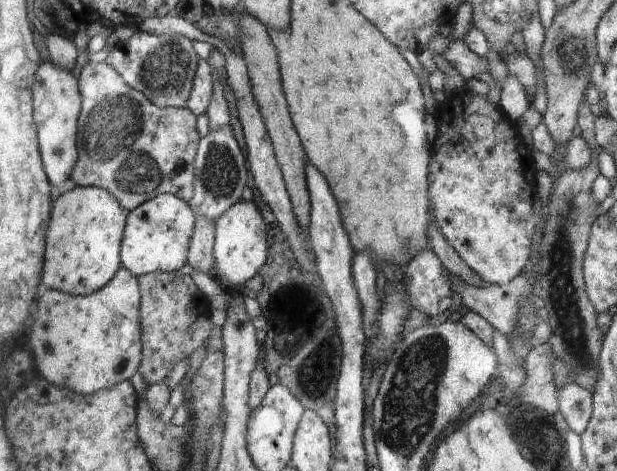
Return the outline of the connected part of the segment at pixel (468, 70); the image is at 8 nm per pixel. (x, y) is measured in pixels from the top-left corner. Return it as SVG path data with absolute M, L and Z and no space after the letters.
M452 40L442 56L466 81L475 78L479 73L489 72L487 58L471 52L462 40Z

